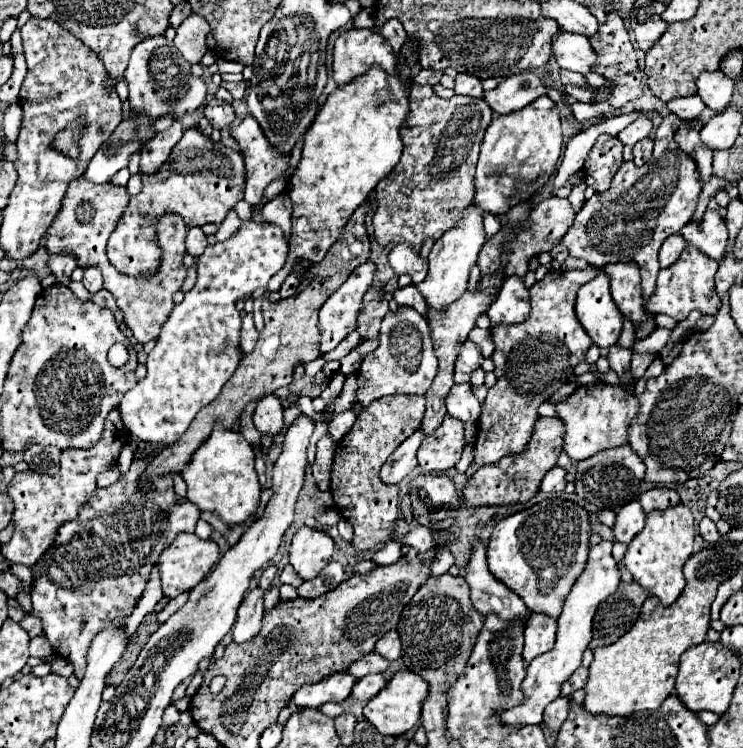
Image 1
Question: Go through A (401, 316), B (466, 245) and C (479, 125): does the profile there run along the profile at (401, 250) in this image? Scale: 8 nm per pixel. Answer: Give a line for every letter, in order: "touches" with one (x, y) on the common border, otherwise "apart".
A: apart
B: touches (426, 273)
C: touches (406, 243)

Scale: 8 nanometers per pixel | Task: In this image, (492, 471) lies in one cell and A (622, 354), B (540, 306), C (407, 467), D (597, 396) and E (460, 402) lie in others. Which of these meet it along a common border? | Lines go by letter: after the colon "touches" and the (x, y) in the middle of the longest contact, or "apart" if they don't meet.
A: apart
B: touches (507, 456)
C: apart
D: touches (564, 431)
E: apart

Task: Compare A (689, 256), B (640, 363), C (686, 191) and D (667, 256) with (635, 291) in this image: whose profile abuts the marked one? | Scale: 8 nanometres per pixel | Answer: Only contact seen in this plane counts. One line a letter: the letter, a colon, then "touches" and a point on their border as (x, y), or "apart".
A: touches (647, 309)
B: apart
C: touches (639, 269)
D: apart

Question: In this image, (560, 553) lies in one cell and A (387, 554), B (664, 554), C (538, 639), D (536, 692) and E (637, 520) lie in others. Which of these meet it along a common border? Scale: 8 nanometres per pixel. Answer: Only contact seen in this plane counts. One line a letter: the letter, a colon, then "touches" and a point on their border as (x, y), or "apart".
A: apart
B: apart
C: touches (543, 614)
D: touches (574, 582)
E: apart

